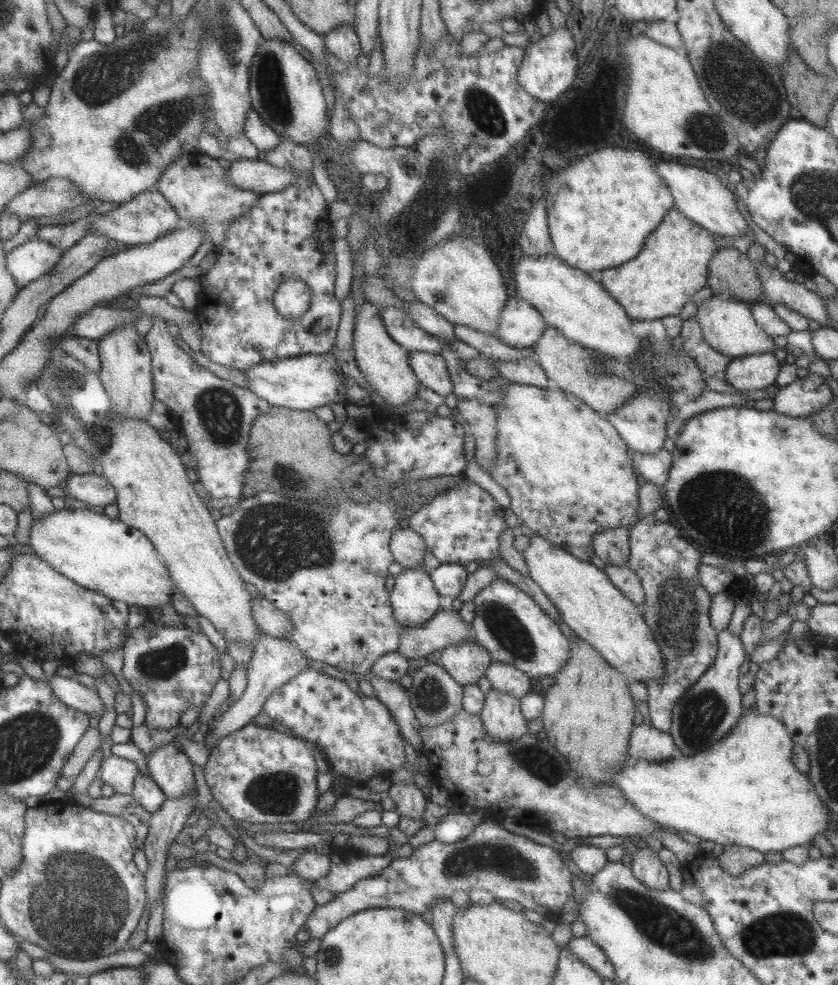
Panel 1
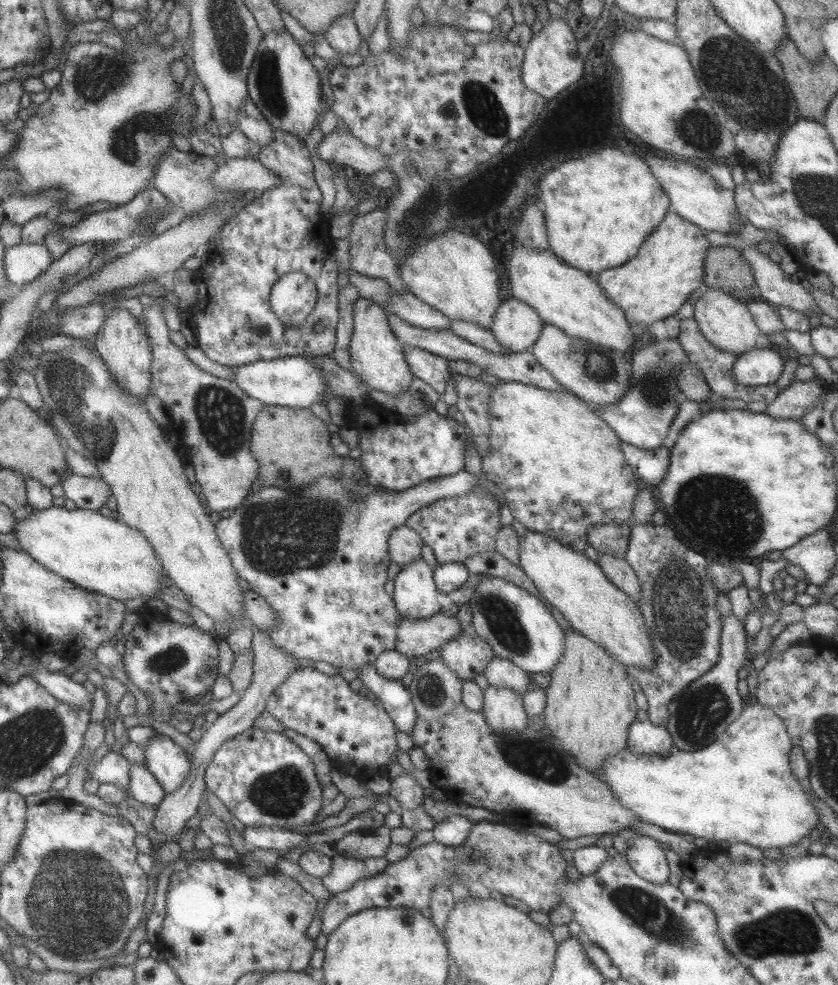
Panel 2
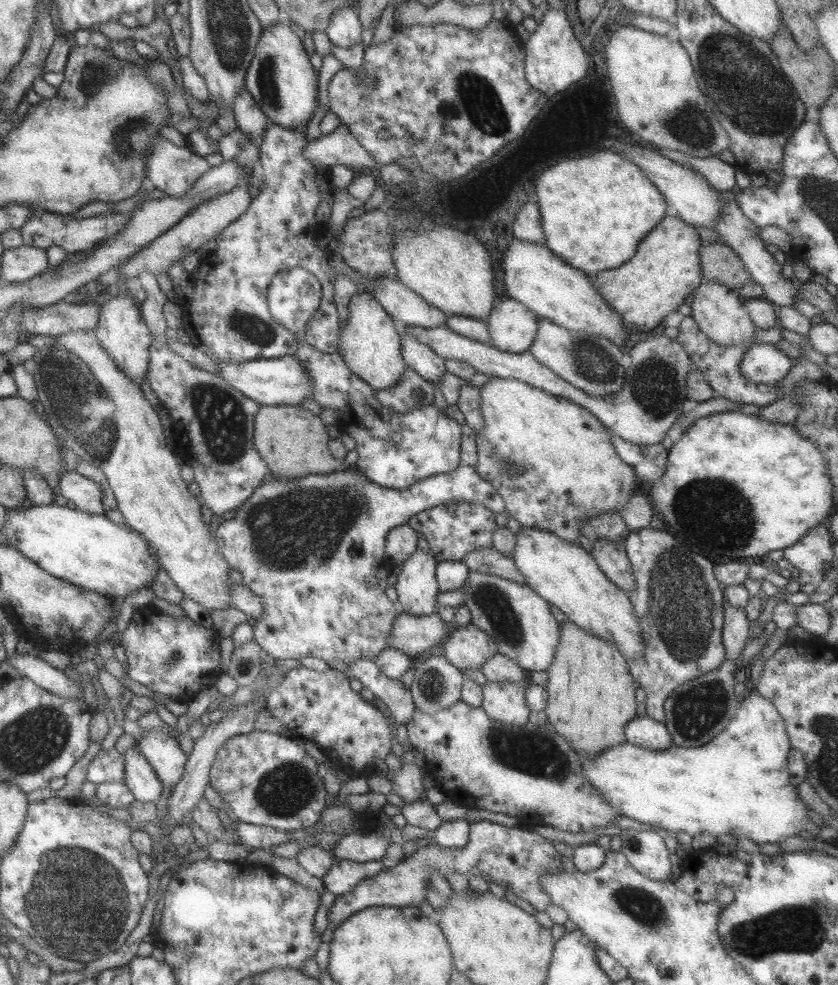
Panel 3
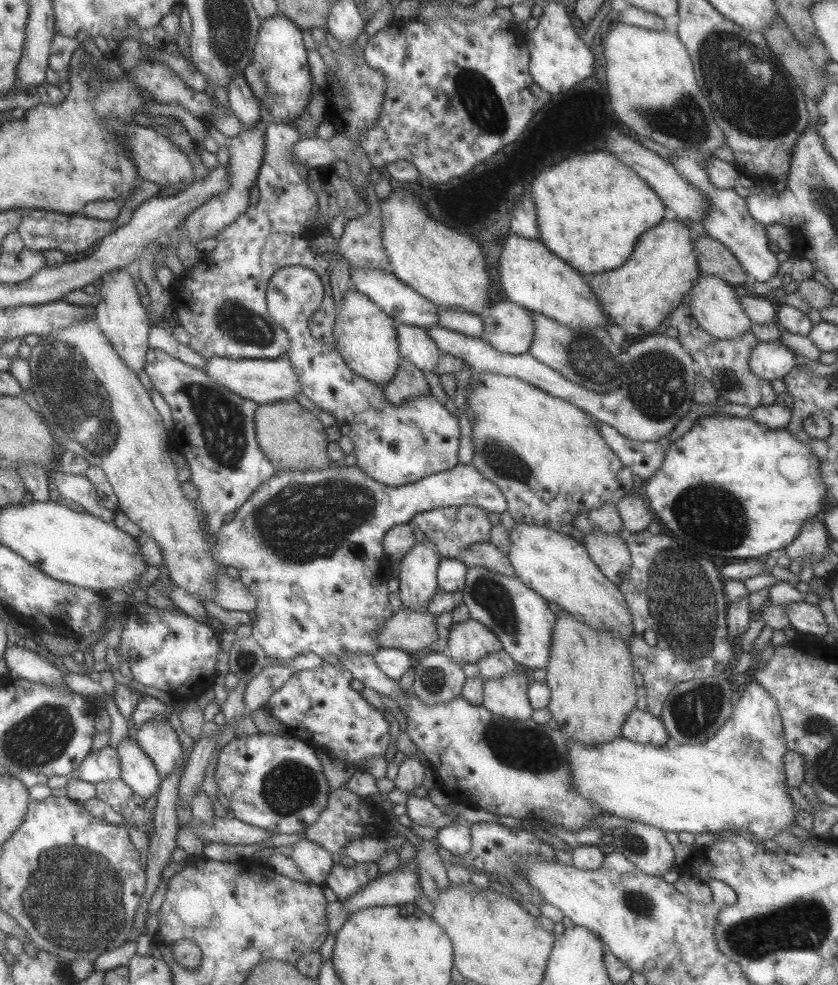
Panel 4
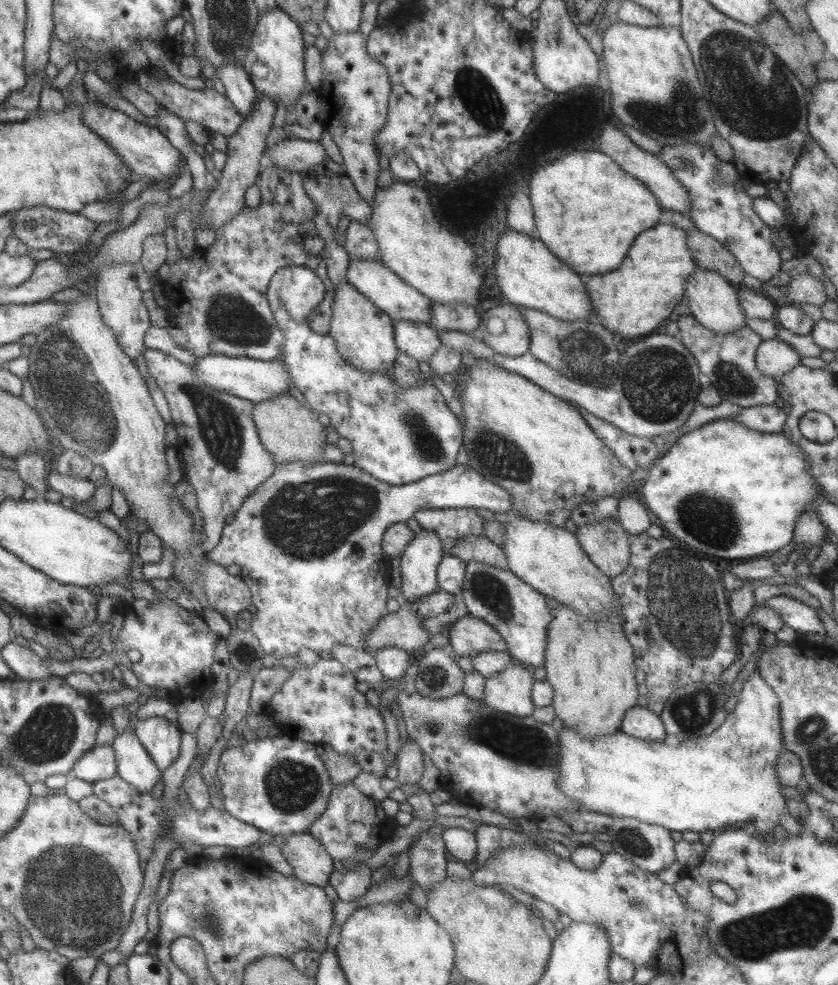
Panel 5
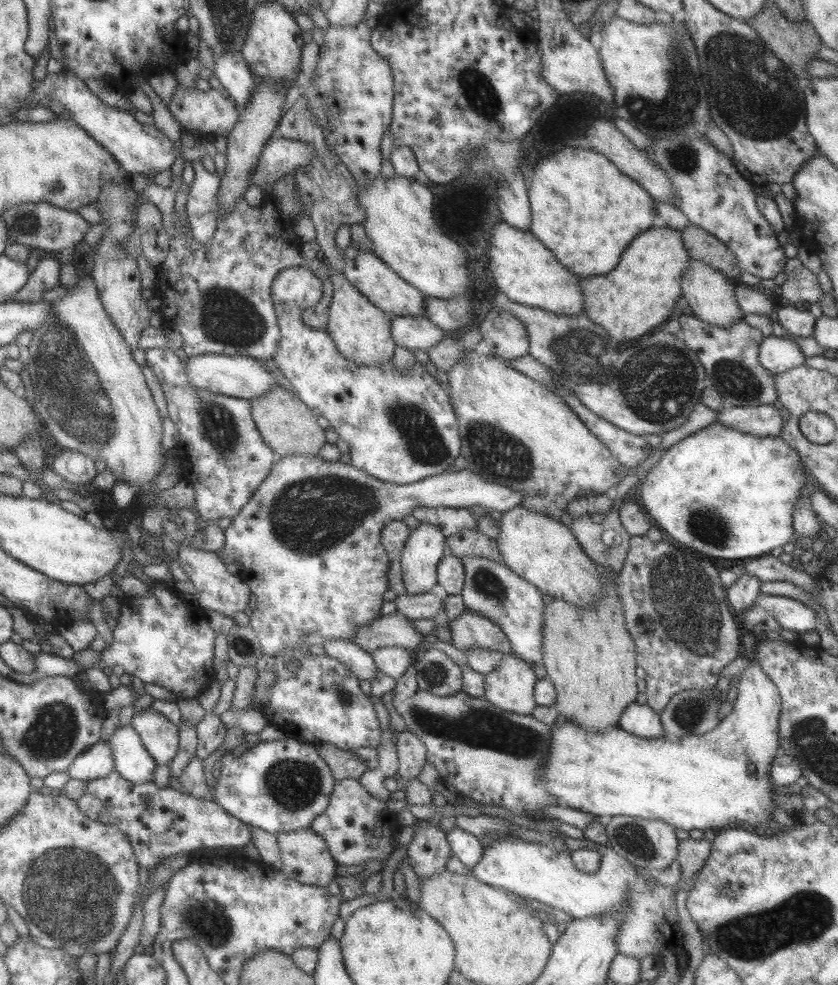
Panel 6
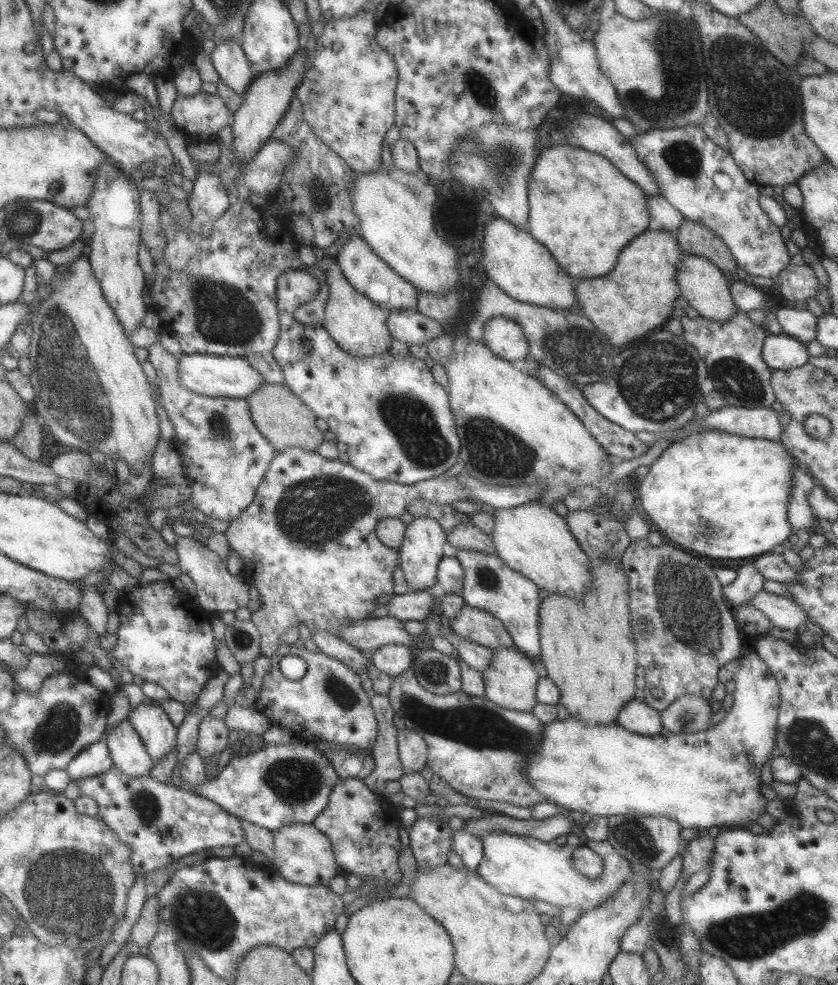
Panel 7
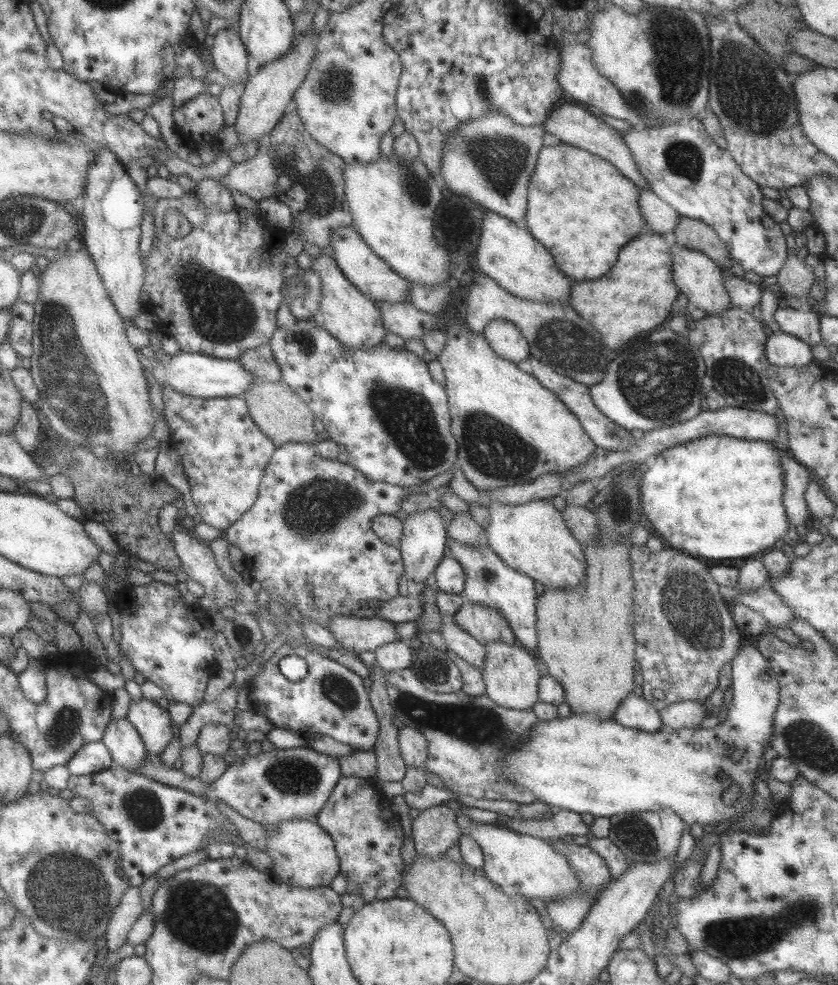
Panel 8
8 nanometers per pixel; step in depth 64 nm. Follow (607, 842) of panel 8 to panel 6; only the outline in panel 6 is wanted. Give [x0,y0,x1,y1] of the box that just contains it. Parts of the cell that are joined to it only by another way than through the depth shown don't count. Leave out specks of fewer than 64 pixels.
[471,834,685,965]

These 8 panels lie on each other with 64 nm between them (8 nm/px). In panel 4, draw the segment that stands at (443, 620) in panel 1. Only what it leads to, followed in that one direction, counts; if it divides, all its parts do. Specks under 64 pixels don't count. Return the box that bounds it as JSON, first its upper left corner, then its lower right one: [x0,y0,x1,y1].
[377,608,437,657]

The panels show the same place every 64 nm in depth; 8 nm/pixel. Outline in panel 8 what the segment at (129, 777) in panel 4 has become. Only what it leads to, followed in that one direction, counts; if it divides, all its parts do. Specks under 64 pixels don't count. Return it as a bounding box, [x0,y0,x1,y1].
[100,718,147,772]

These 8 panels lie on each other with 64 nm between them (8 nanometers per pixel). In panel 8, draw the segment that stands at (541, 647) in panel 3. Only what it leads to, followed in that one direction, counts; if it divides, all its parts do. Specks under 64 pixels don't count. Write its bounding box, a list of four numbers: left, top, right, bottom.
[446,538,537,650]

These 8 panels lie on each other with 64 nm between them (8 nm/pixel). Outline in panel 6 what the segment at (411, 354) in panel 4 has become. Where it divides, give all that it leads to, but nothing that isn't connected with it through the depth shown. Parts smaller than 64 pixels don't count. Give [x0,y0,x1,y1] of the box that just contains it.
[390,316,446,354]

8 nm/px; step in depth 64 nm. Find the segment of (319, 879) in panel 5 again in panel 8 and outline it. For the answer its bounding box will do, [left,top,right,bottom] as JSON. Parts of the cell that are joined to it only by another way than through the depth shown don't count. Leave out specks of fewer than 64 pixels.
[265,819,339,888]

